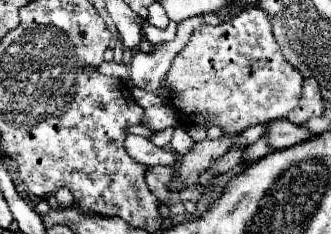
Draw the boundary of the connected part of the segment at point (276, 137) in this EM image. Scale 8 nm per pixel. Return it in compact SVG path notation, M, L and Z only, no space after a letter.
M279 119L279 121L269 125L269 129L265 131L263 137L267 137L269 145L273 145L275 149L287 149L287 147L293 147L297 143L309 141L315 135L301 125L293 125L287 119Z

